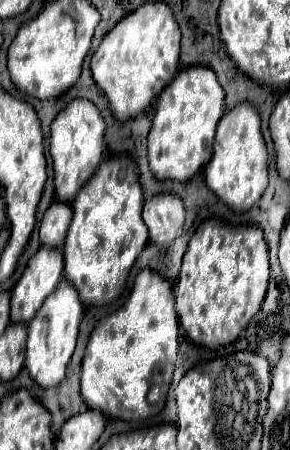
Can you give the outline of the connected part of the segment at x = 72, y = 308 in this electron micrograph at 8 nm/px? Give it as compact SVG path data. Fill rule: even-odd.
M61 279L59 285L55 287L55 291L45 299L39 313L29 323L25 369L29 371L31 379L37 385L41 385L43 389L57 387L63 381L67 363L77 345L81 317L83 317L83 305L79 301L79 295L75 293L75 289L71 289L71 283L67 279Z

